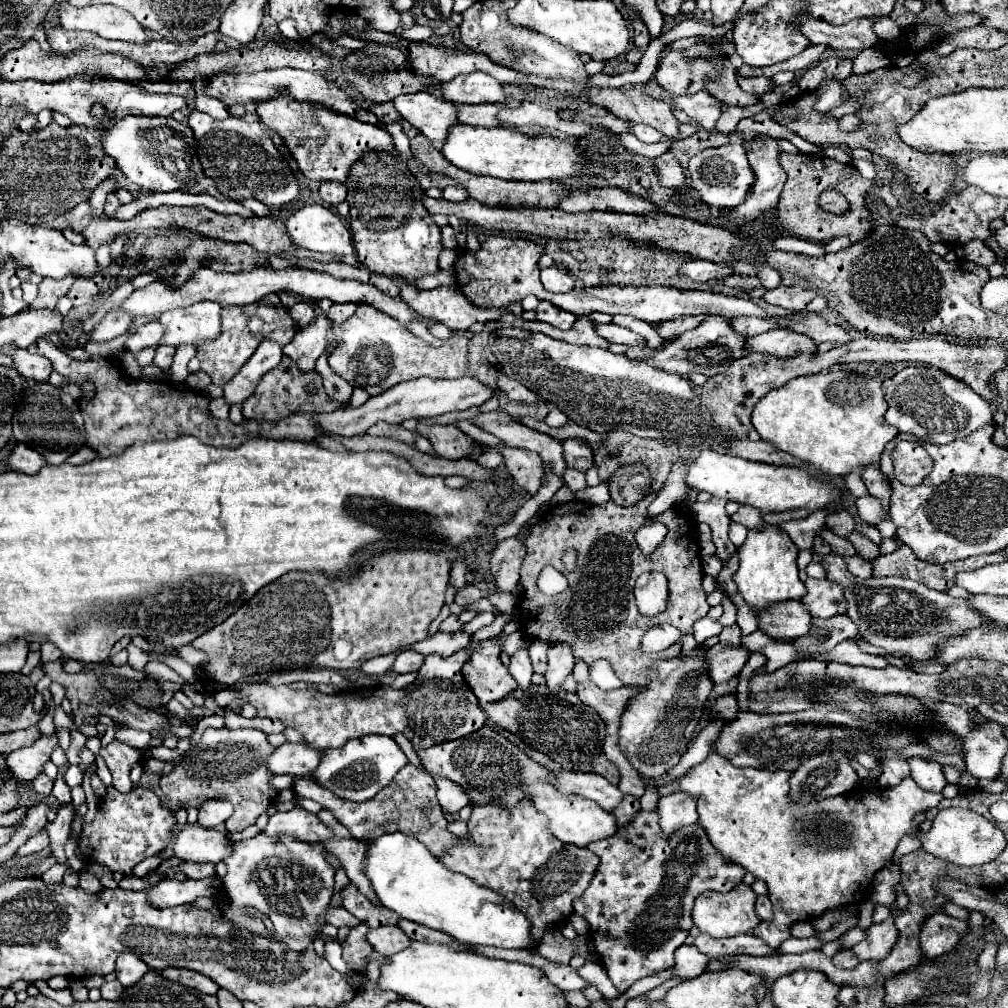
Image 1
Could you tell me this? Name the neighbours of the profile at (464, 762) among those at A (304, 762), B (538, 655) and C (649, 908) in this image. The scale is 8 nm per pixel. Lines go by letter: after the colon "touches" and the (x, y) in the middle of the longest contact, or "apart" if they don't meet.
A: apart
B: apart
C: touches (604, 837)

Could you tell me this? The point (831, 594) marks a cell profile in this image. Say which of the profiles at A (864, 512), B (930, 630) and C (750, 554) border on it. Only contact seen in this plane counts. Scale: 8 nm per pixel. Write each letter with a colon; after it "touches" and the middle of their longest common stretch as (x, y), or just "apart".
A: apart
B: touches (843, 592)
C: touches (806, 591)

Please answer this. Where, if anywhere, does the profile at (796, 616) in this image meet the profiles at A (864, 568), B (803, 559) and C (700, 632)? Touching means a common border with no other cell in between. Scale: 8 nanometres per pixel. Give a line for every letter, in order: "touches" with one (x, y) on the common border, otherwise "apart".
A: apart
B: apart
C: apart

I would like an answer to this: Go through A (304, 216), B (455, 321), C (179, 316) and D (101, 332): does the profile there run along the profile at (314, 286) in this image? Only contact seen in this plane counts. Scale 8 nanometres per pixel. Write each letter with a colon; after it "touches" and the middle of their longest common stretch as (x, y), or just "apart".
A: apart
B: touches (407, 302)
C: touches (192, 304)
D: touches (123, 310)

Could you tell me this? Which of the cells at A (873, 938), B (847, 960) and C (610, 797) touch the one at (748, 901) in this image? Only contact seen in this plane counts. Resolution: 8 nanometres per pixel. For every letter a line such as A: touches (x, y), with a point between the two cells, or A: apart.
A: apart
B: apart
C: apart

